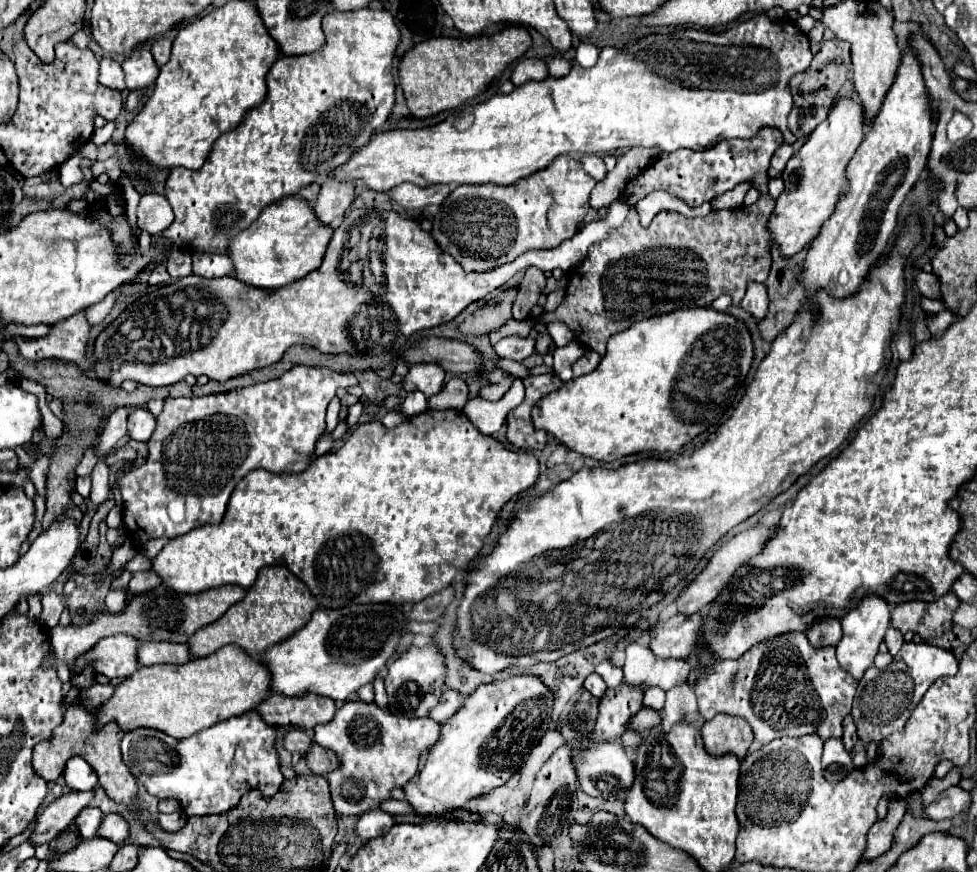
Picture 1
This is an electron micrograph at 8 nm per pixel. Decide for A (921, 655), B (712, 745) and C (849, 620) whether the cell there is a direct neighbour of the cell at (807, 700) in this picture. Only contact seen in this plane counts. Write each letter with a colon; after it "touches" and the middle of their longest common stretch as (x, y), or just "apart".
A: touches (853, 697)
B: touches (735, 715)
C: touches (842, 667)

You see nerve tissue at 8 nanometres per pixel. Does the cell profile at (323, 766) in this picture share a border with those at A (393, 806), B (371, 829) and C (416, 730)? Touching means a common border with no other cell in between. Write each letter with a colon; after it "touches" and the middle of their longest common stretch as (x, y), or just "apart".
A: apart
B: apart
C: touches (334, 752)

